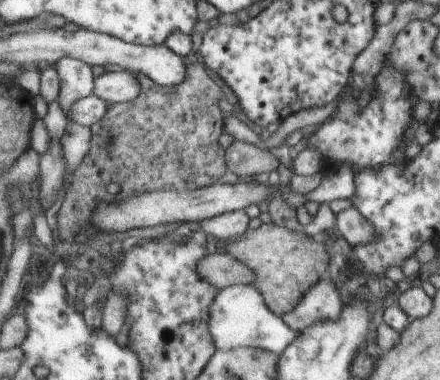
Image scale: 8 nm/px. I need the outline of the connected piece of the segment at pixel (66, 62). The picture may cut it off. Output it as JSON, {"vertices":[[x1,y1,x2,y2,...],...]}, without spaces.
{"vertices":[[63,57,56,68,61,78,61,91,57,101,61,103,71,122,71,107,94,93,93,67,82,59]]}

